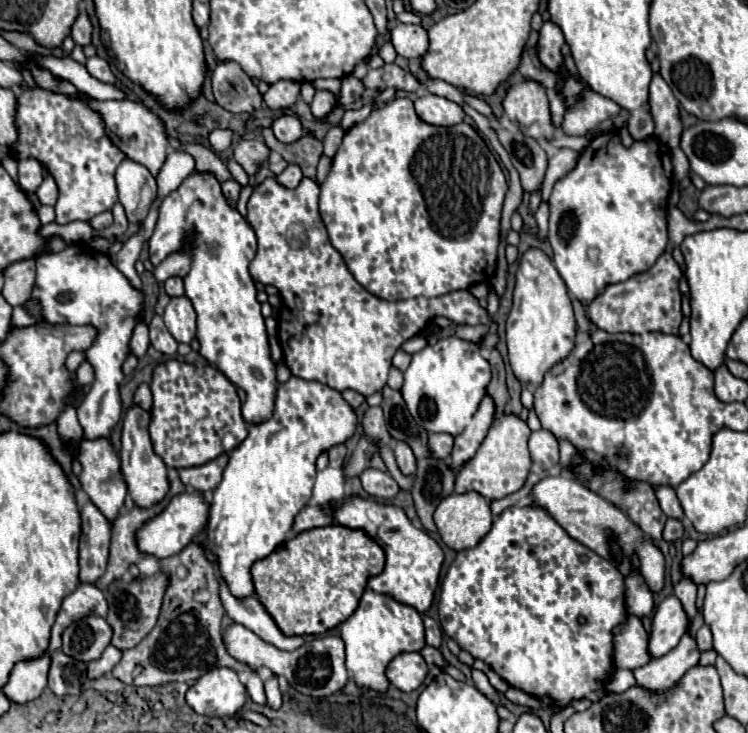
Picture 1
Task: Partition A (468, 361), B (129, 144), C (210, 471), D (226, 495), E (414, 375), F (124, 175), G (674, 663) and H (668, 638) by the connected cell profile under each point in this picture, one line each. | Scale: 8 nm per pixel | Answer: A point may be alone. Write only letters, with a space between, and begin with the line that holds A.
A E
B
C
D
F
G
H

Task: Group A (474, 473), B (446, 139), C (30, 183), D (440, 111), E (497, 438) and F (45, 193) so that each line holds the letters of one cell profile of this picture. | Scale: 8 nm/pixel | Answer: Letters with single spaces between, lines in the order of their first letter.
A E
B
C
D
F

